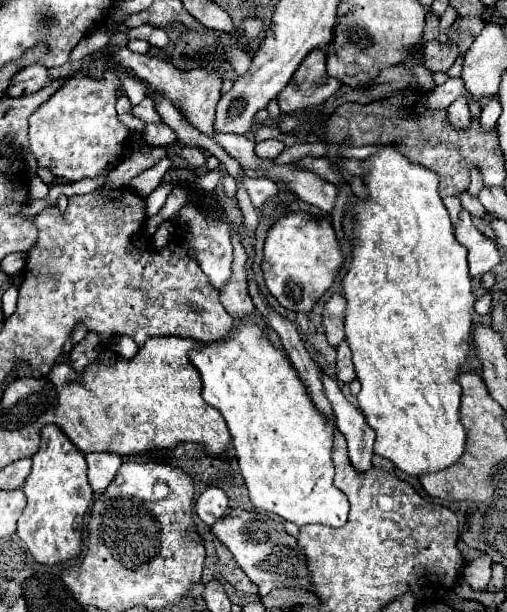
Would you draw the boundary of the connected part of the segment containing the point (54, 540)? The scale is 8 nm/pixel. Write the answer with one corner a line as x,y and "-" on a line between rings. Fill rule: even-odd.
51,424
41,434
41,446
33,456
33,468
23,484
27,506
17,520
17,534
29,548
31,556
41,564
59,564
81,550
83,516
91,504
93,490
87,480
85,454
73,446
73,442

